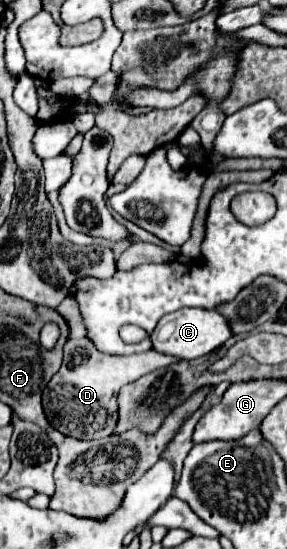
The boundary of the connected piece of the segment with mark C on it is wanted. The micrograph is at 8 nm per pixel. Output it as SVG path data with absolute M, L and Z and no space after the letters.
M180 308L172 314L162 316L156 330L152 332L152 342L154 342L154 350L158 352L172 354L182 360L192 360L192 358L200 358L214 352L230 336L232 336L232 328L224 314L216 310L206 310L206 308Z

